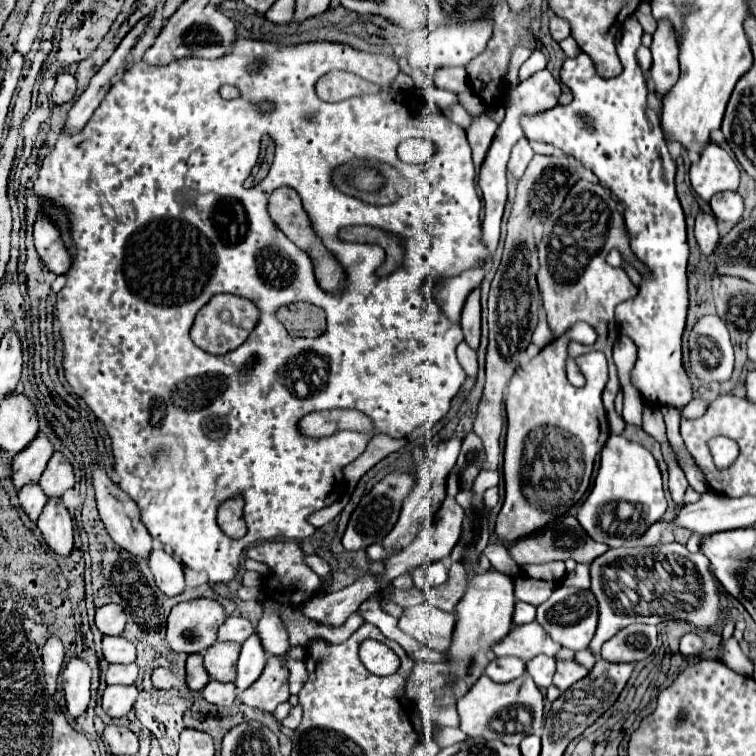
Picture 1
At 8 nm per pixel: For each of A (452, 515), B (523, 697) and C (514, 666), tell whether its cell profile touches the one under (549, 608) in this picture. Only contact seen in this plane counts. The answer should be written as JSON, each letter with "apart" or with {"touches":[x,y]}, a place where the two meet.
{"A":"apart","B":"apart","C":"apart"}

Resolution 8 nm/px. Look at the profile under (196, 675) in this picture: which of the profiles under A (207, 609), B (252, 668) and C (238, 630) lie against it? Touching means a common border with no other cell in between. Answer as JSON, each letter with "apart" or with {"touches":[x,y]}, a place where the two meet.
{"A":{"touches":[195,652]},"B":"apart","C":"apart"}

